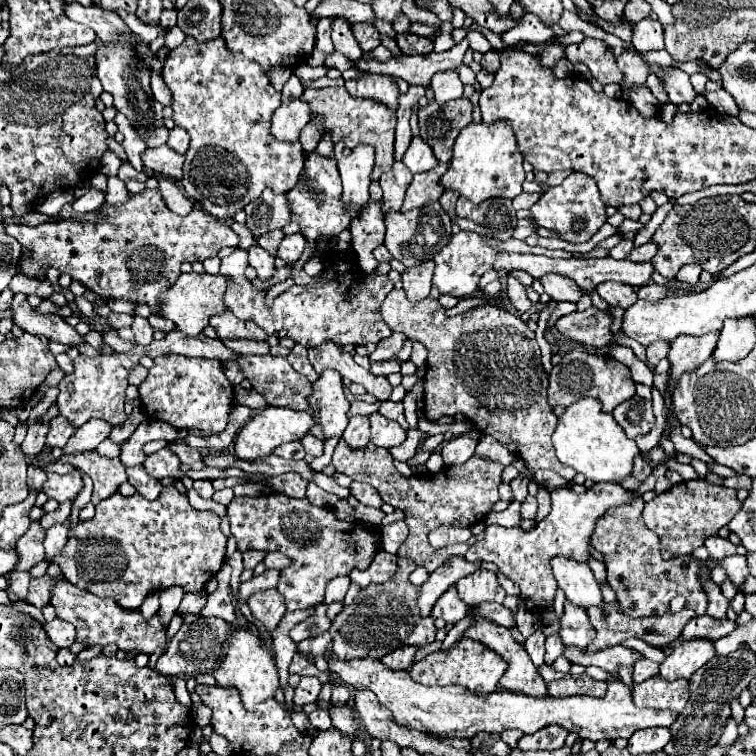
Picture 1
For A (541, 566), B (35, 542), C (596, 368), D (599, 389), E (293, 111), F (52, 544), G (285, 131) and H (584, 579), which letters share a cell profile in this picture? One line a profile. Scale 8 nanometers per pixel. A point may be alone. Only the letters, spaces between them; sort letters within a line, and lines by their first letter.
A
B
C D
E G
F
H

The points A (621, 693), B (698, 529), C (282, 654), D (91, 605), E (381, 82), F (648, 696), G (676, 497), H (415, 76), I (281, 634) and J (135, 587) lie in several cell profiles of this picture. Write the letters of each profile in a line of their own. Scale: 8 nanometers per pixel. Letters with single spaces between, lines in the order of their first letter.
A
B G
C I
D
E
F
H
J

